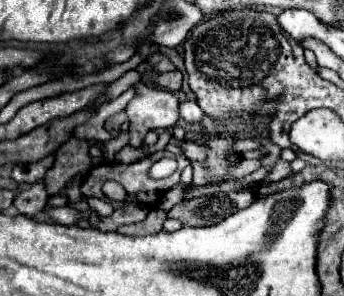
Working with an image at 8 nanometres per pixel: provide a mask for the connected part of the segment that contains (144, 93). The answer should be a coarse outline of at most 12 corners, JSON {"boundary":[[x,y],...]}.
{"boundary":[[135,82],[129,145],[179,120],[175,94]]}

